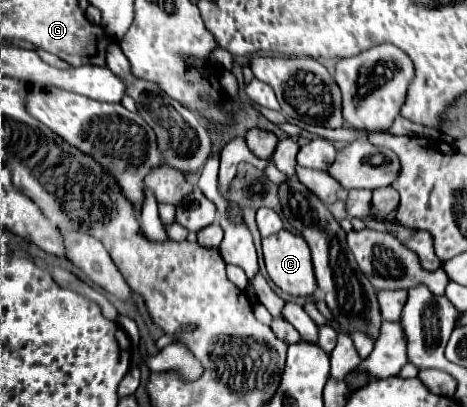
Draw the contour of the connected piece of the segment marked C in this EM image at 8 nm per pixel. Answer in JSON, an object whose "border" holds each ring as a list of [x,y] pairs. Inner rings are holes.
{"border":[[[287,230],[279,232],[277,236],[263,238],[263,256],[265,256],[265,268],[271,280],[287,294],[291,296],[313,296],[317,290],[317,278],[311,262],[311,250],[309,244],[301,234],[291,234]]]}

